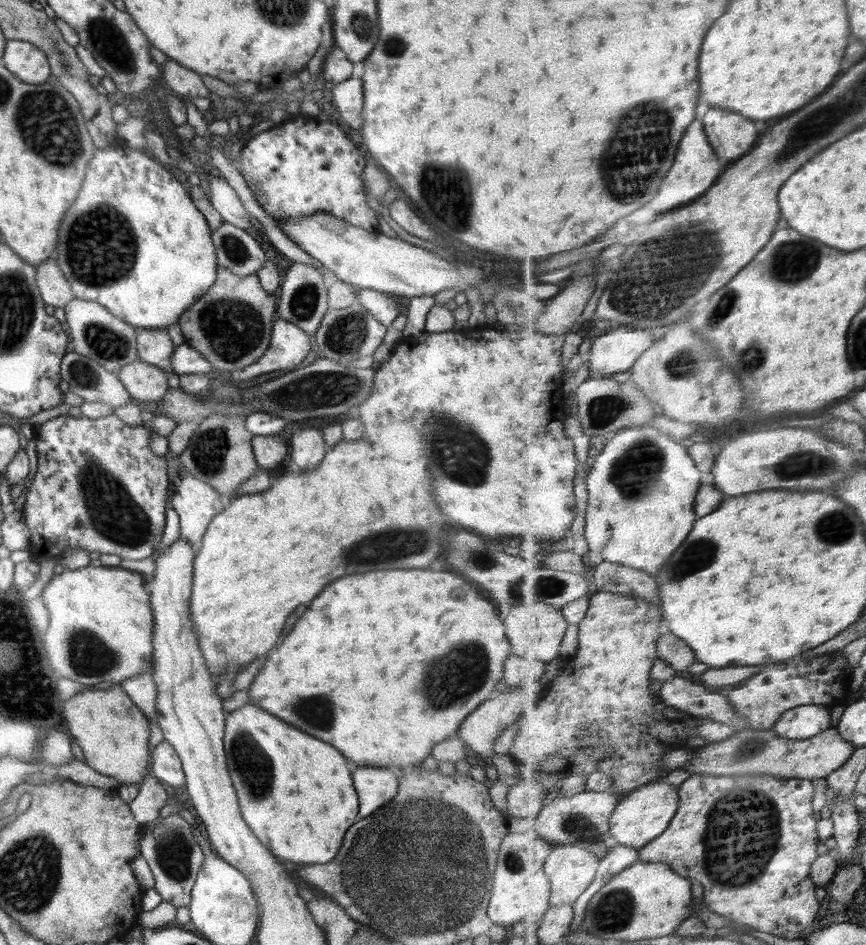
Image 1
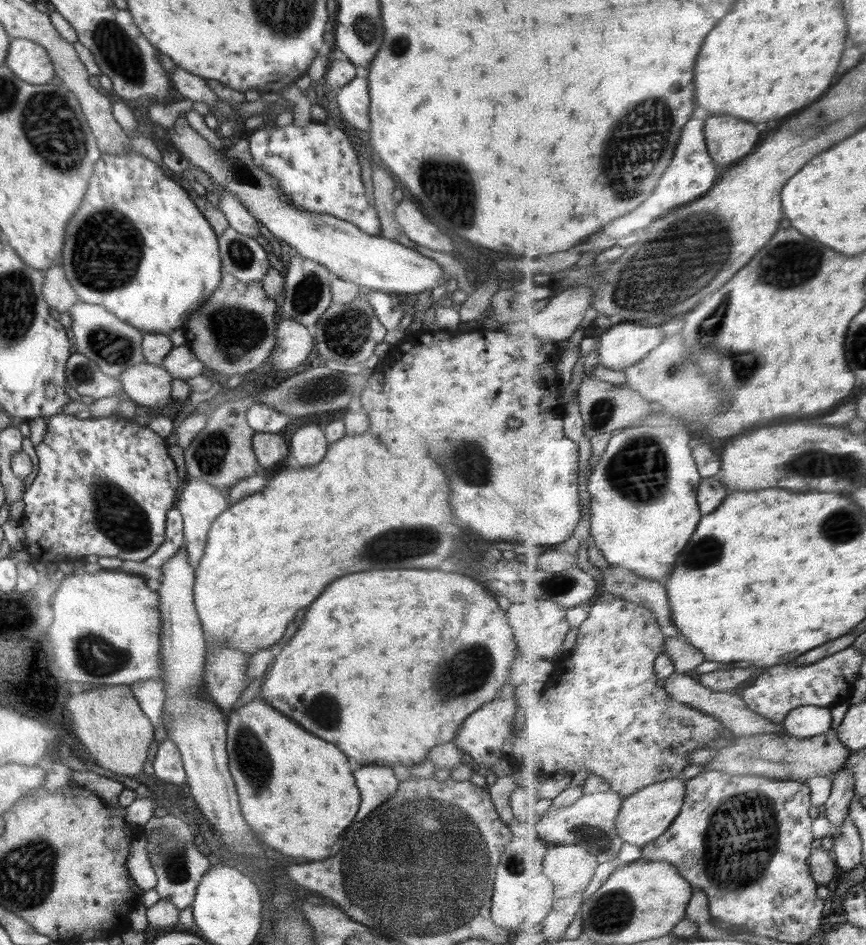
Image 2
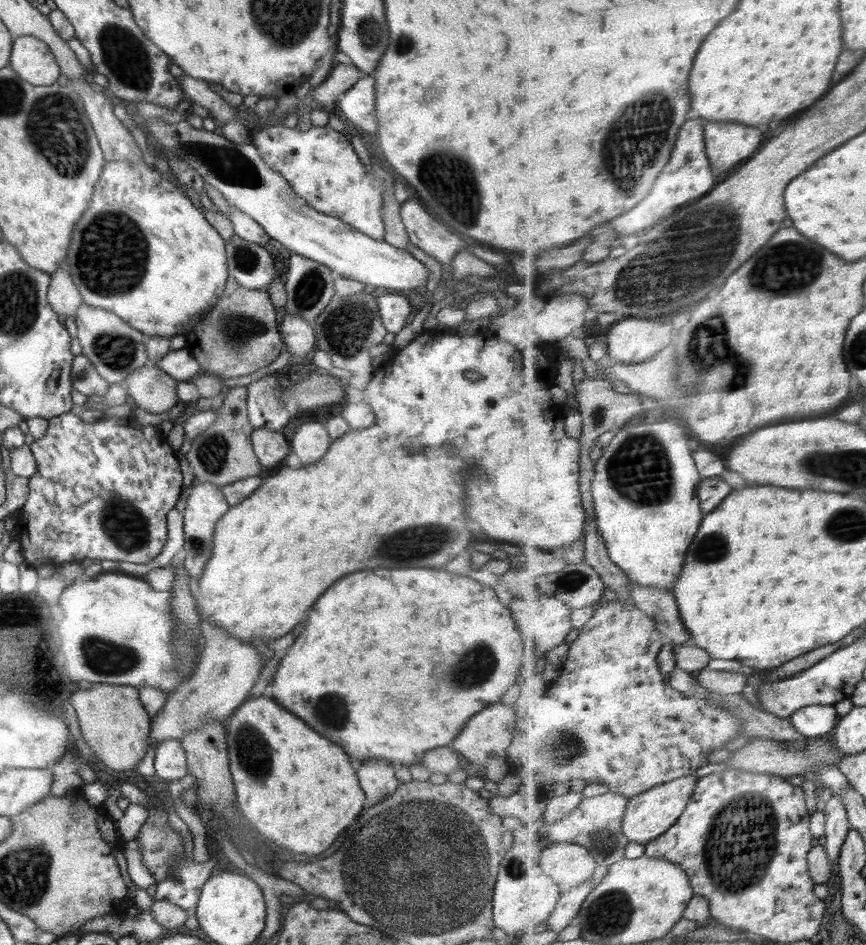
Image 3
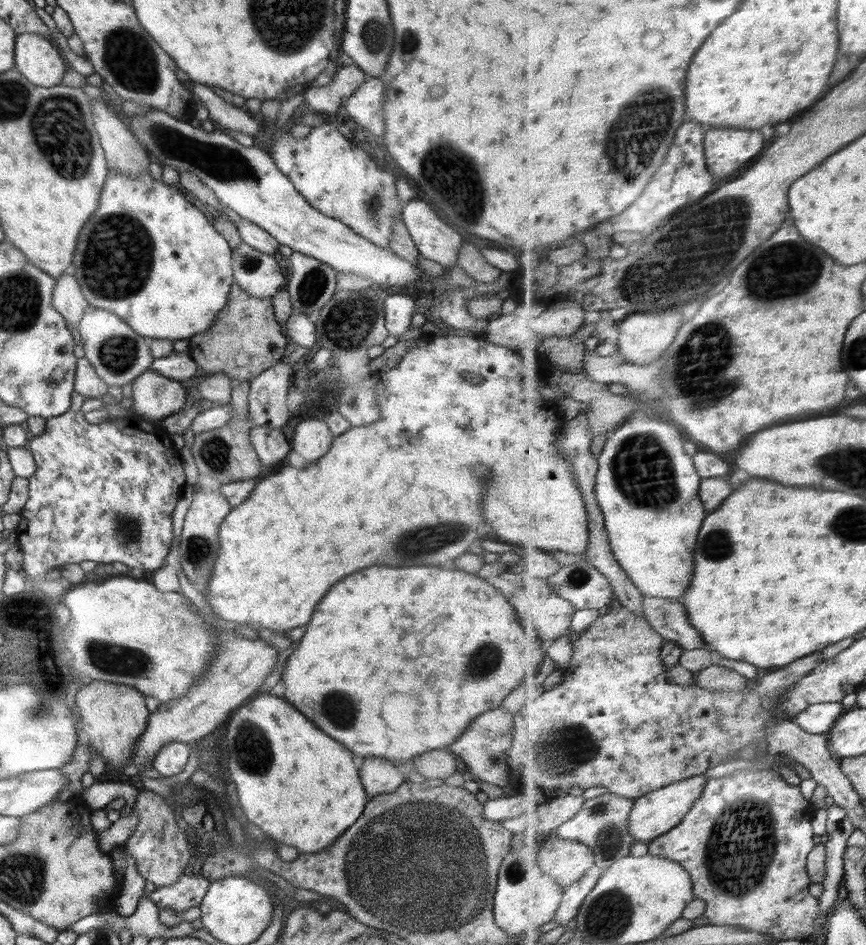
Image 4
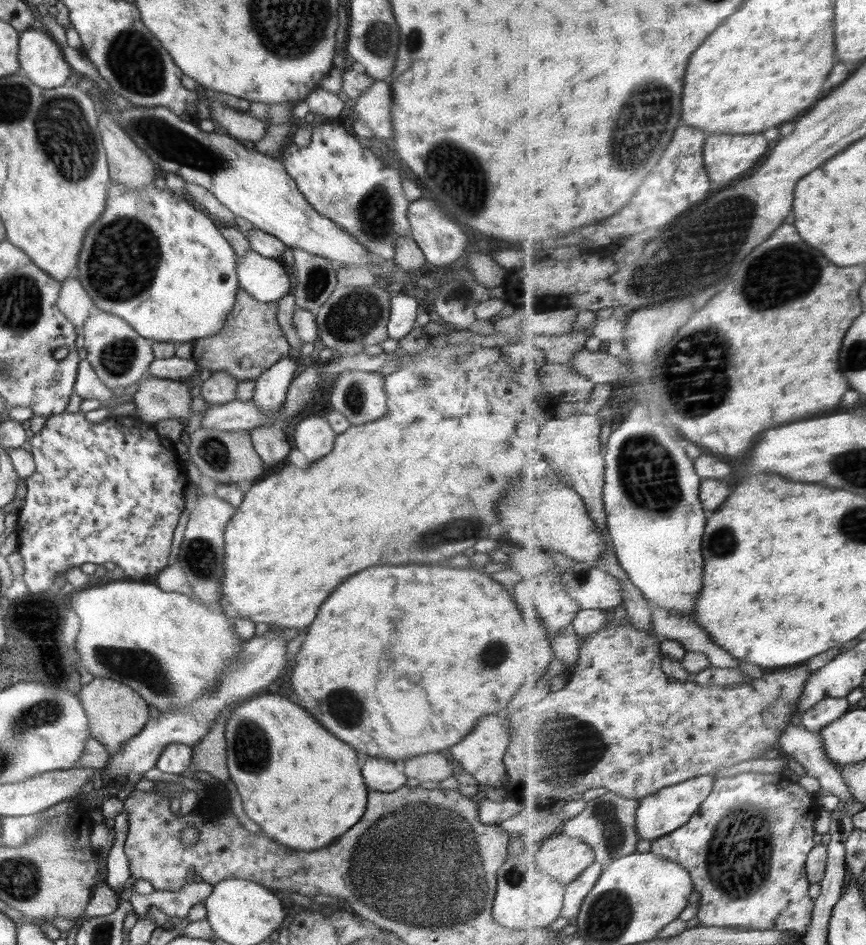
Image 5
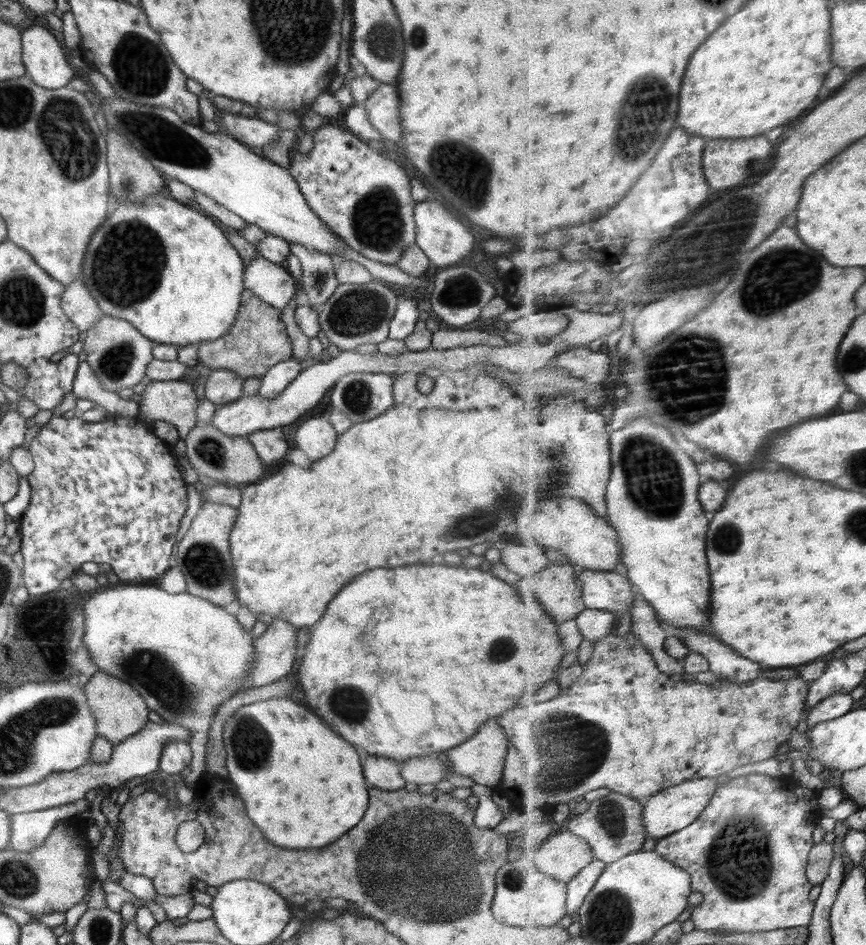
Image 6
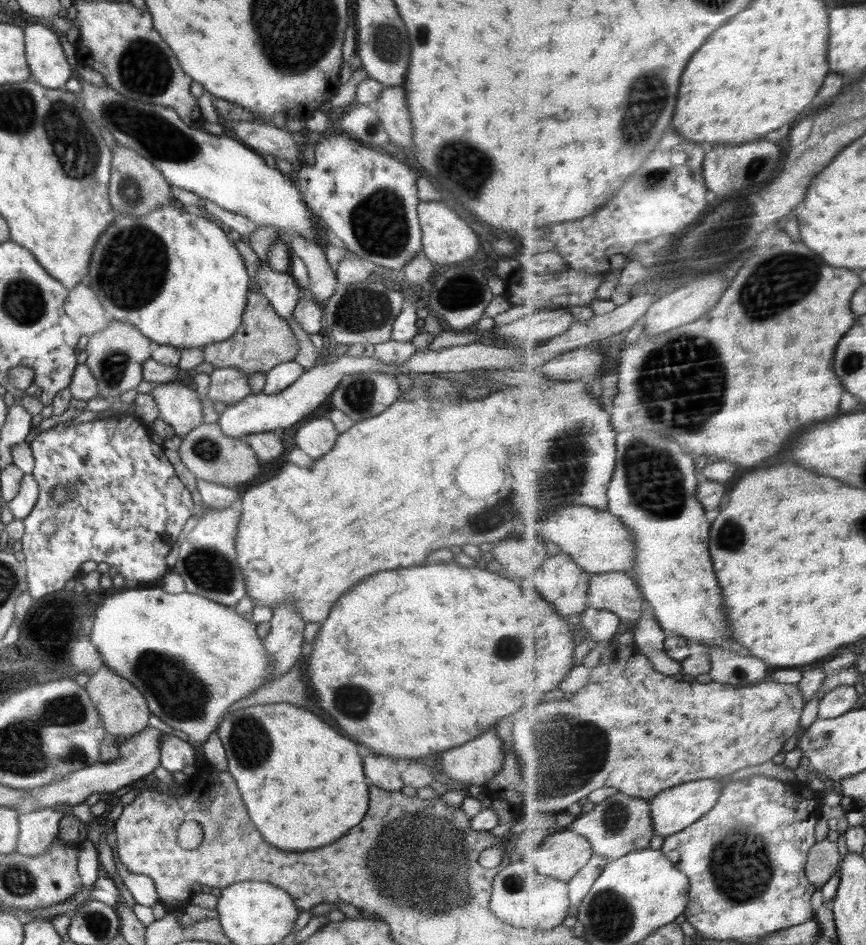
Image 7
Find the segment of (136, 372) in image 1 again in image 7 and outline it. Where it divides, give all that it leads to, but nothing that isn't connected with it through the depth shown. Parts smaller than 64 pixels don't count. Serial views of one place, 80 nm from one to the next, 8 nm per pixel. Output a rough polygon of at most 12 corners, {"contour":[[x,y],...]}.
{"contour":[[157,383],[150,392],[179,439],[203,423],[193,385]]}

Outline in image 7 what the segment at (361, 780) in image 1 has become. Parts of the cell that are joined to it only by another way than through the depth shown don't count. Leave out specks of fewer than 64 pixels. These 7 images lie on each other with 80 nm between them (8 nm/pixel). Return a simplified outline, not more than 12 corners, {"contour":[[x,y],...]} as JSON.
{"contour":[[368,752],[370,784],[389,791],[404,787],[396,760]]}

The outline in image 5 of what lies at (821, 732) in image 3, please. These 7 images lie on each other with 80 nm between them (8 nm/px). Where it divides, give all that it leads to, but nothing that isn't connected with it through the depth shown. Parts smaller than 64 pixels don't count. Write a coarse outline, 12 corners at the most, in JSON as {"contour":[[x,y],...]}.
{"contour":[[828,698],[799,723],[820,733],[850,710],[848,698]]}

